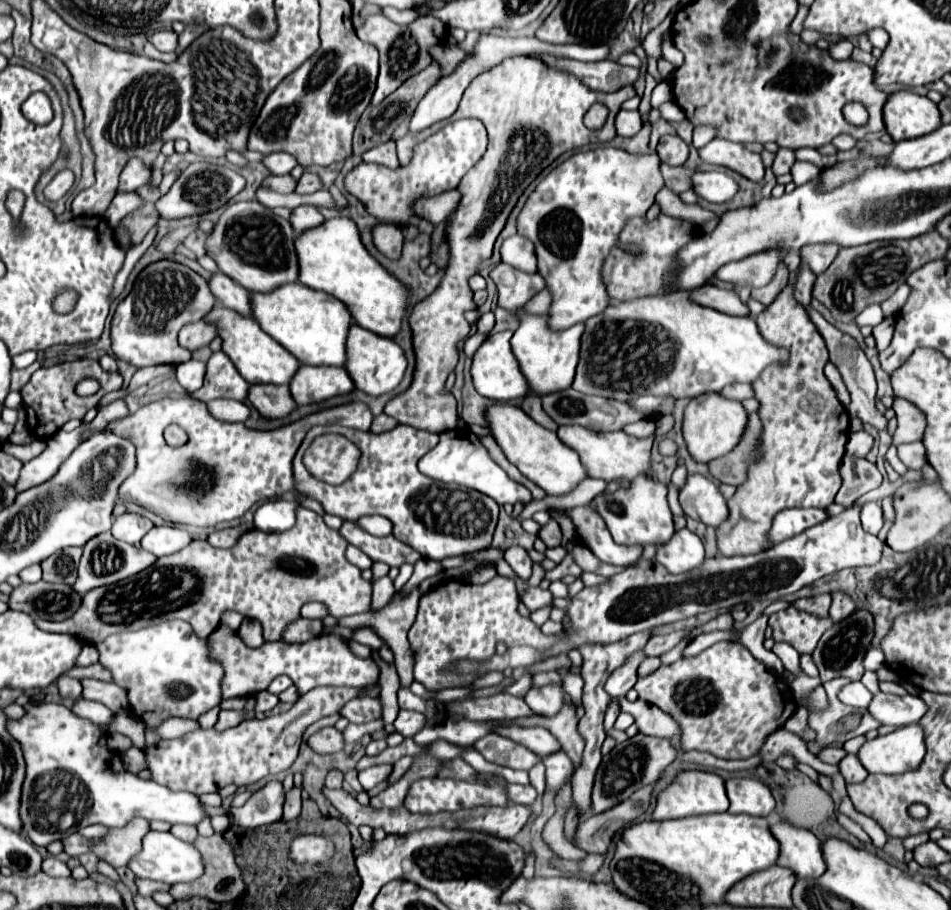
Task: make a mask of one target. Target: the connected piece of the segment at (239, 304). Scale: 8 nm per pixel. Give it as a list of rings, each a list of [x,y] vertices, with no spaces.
[[[215,272],[209,280],[209,290],[213,290],[213,296],[217,298],[217,302],[225,308],[231,308],[239,314],[249,316],[251,314],[251,306],[249,306],[249,292],[239,286],[237,282],[233,282],[229,276]]]

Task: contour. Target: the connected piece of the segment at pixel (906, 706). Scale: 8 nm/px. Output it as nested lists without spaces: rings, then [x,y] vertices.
[[[877,692],[867,710],[881,724],[907,726],[907,724],[915,724],[921,718],[921,714],[927,712],[927,706],[921,698],[911,694],[895,696],[895,694]]]

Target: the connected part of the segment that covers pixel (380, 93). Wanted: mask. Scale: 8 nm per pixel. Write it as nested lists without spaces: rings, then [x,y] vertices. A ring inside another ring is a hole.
[[[373,14],[367,18],[365,26],[357,30],[357,36],[363,42],[373,44],[379,50],[379,78],[377,78],[377,90],[373,94],[373,104],[383,102],[383,98],[387,98],[391,92],[395,92],[407,78],[415,76],[417,72],[421,72],[425,66],[429,66],[431,54],[429,48],[443,42],[445,38],[445,24],[433,16],[423,16],[417,18],[415,22],[411,22],[409,26],[399,26],[395,22],[391,22],[389,18],[385,18],[383,14]]]

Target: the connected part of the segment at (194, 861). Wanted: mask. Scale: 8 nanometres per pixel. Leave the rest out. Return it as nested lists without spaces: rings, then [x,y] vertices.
[[[149,832],[149,834],[145,834],[141,854],[135,854],[127,866],[139,878],[161,880],[167,884],[191,882],[203,874],[203,860],[201,860],[201,854],[197,852],[197,848],[193,844],[187,844],[179,838],[175,838],[171,832]]]

